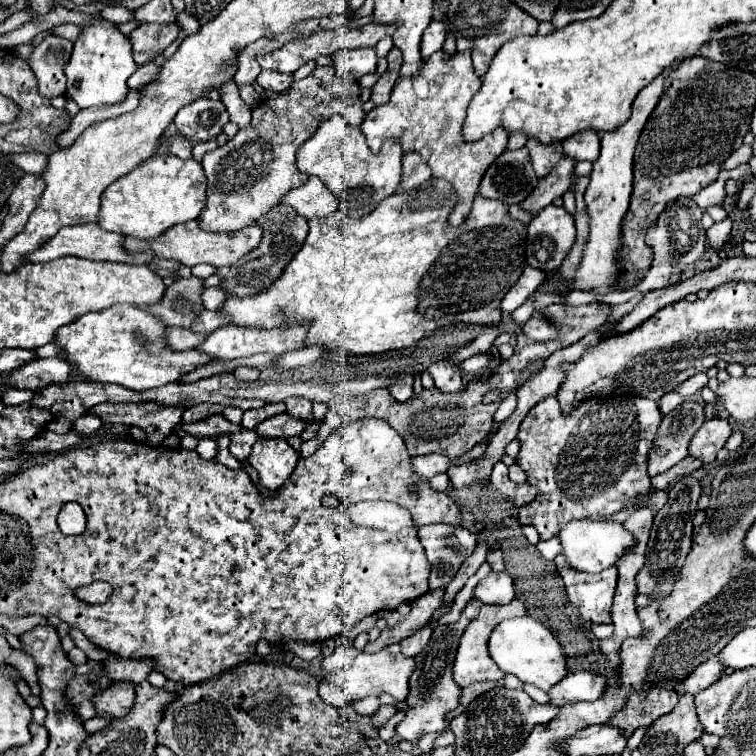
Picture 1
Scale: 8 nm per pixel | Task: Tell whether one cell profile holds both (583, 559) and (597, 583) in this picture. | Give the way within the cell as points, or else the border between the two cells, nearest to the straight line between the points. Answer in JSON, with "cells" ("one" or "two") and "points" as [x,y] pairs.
{"cells":"two","points":[[561,555],[565,556],[567,563],[569,563],[570,565],[570,568],[573,568],[578,572],[600,573],[603,572],[606,568],[615,565]]}

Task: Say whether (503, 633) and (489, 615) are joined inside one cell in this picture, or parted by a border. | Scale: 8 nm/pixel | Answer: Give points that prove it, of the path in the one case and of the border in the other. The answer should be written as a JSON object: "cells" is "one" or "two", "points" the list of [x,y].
{"cells":"two","points":[[505,675],[498,668],[494,660],[492,660],[488,652],[487,643],[490,634],[502,620],[527,615]]}

